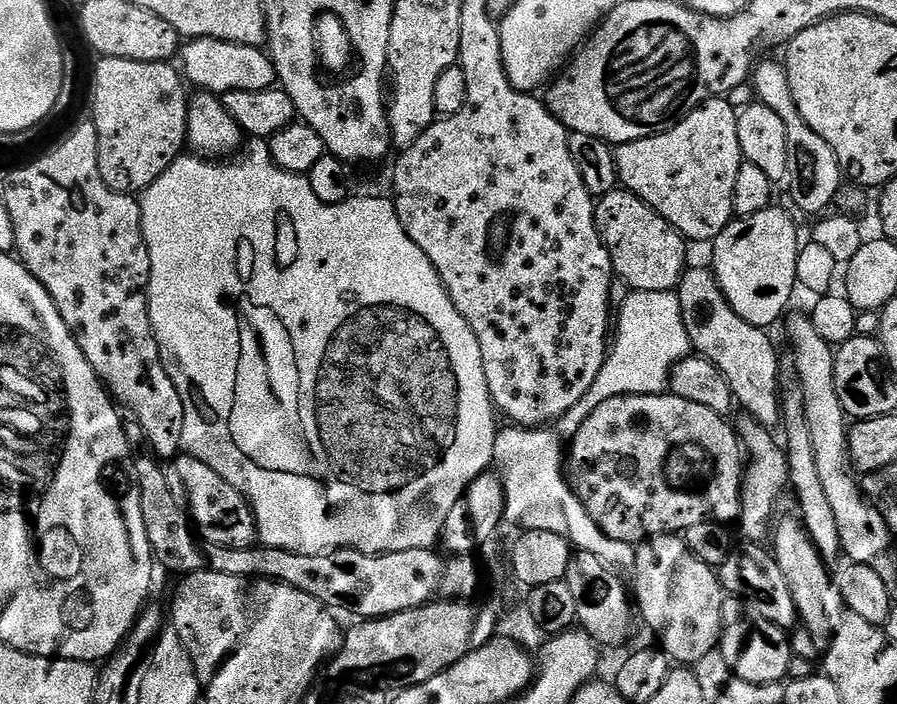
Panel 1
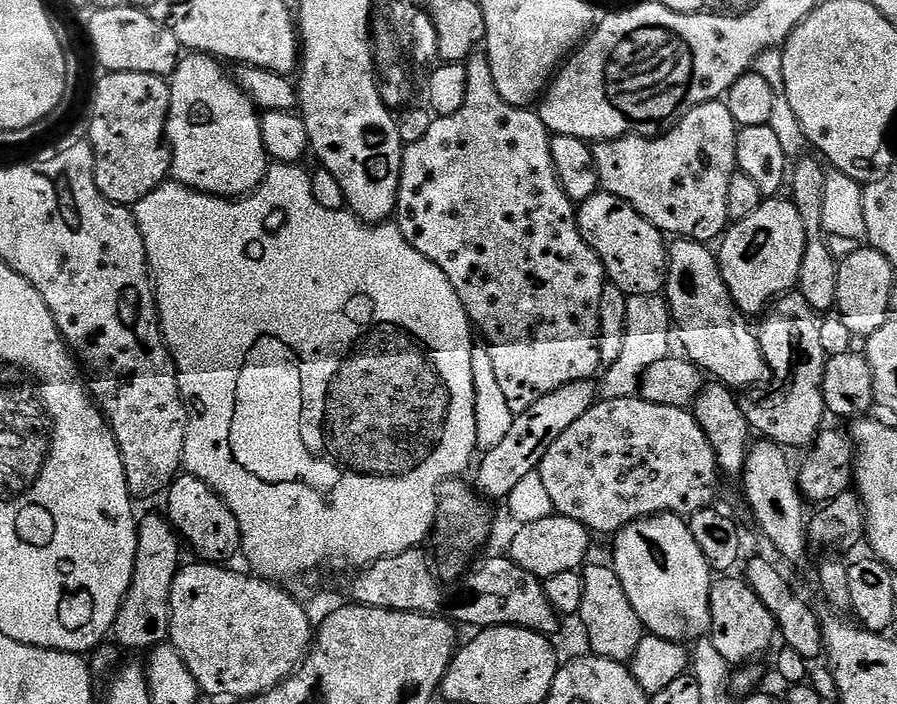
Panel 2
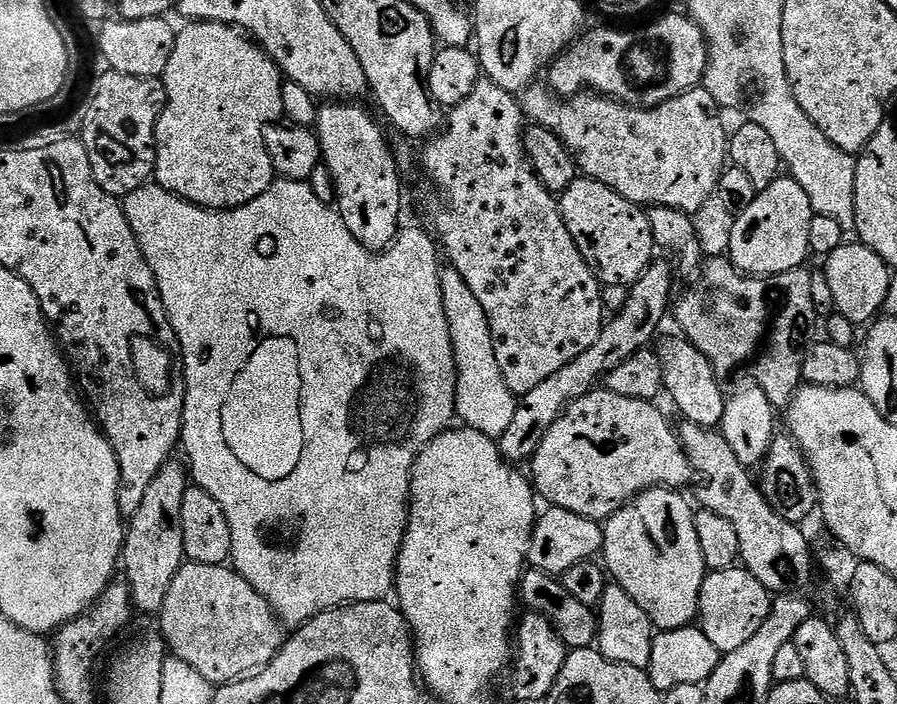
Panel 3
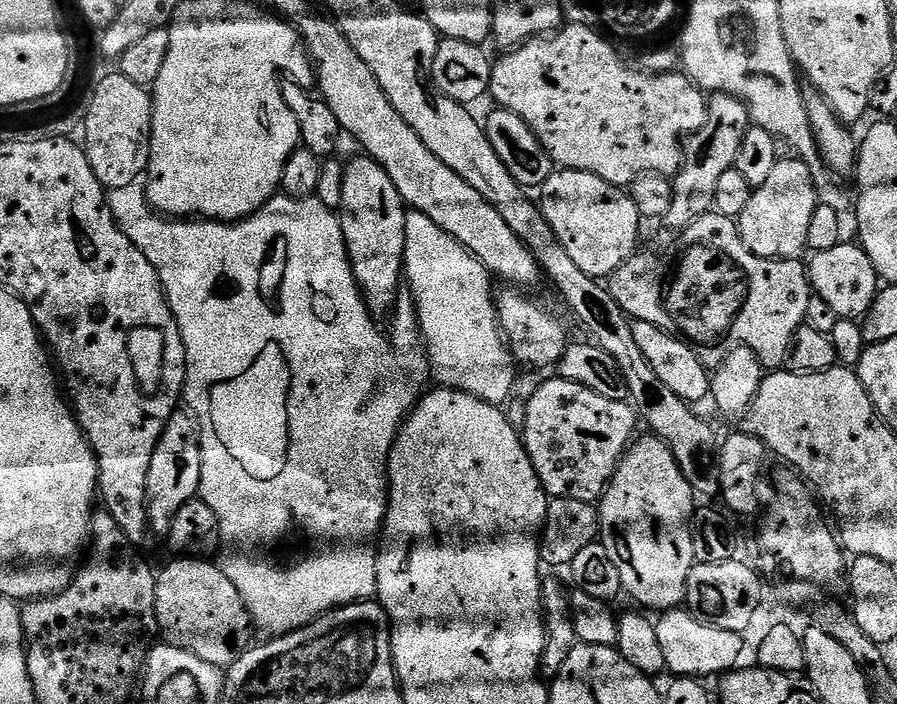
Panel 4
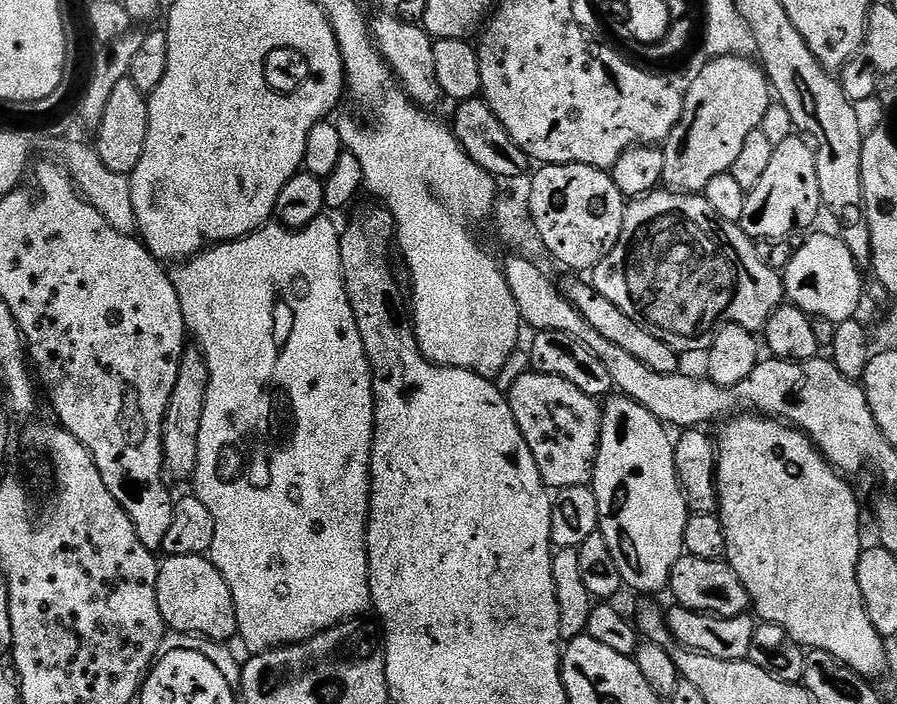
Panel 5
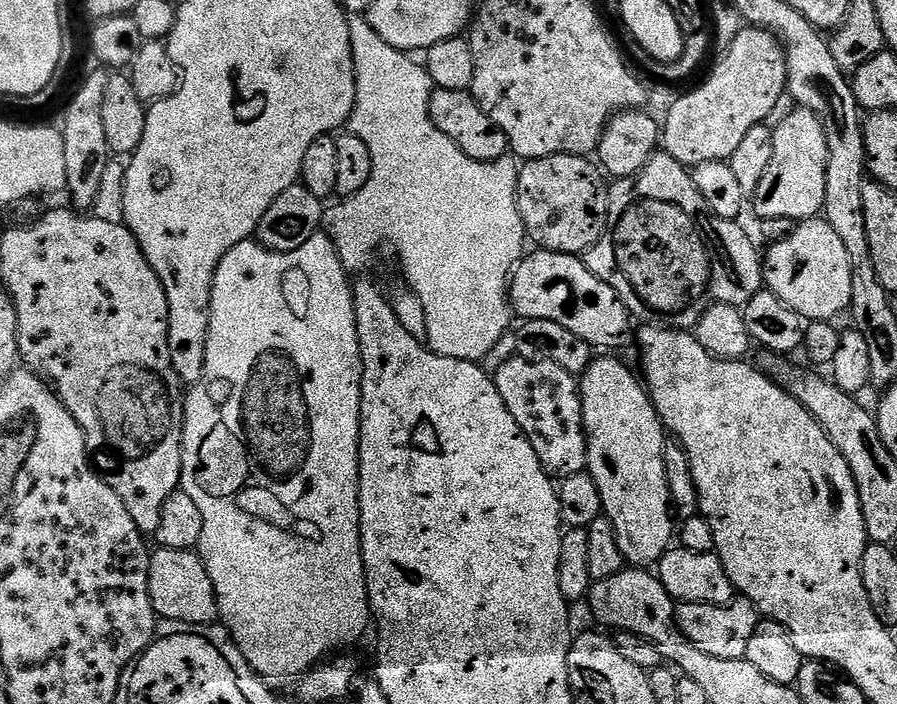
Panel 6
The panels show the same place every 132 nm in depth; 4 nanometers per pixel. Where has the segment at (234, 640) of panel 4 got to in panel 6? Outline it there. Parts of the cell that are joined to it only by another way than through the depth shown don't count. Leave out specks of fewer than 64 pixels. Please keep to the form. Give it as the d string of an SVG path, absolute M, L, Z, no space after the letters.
M157 547L151 553L148 562L148 589L150 590L152 608L161 621L177 620L180 623L177 625L180 626L217 623L222 604L218 599L216 587L212 585L210 574L204 568L204 561L200 559L195 551L183 552L182 550Z

